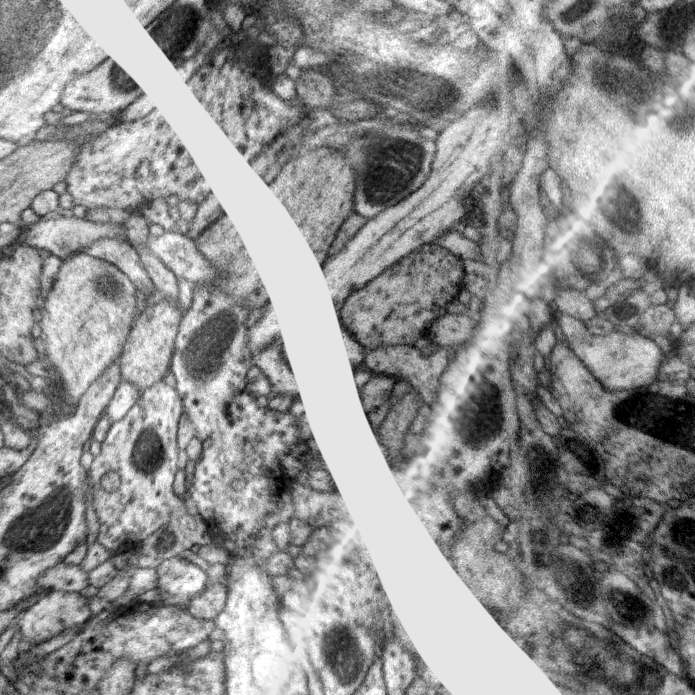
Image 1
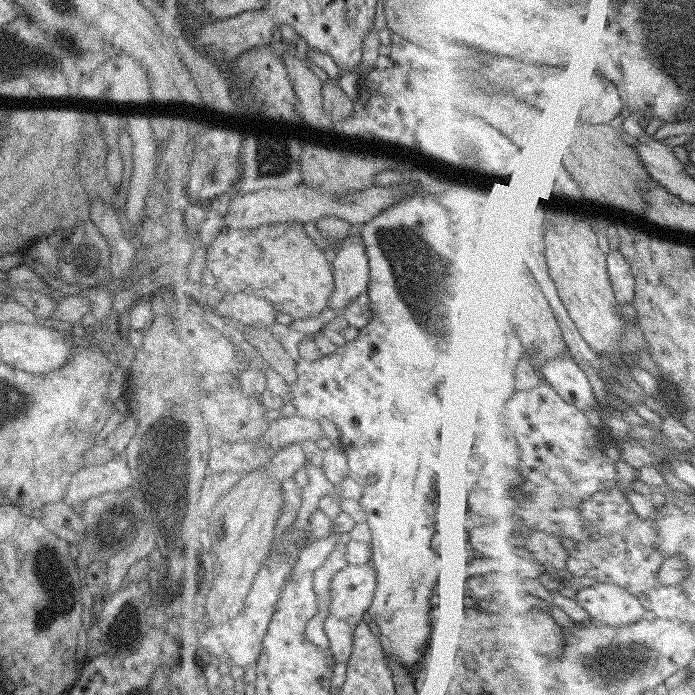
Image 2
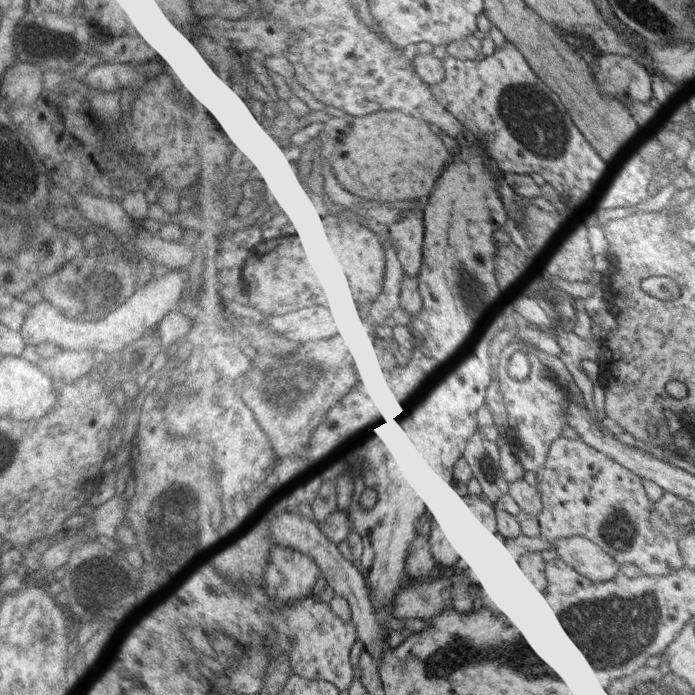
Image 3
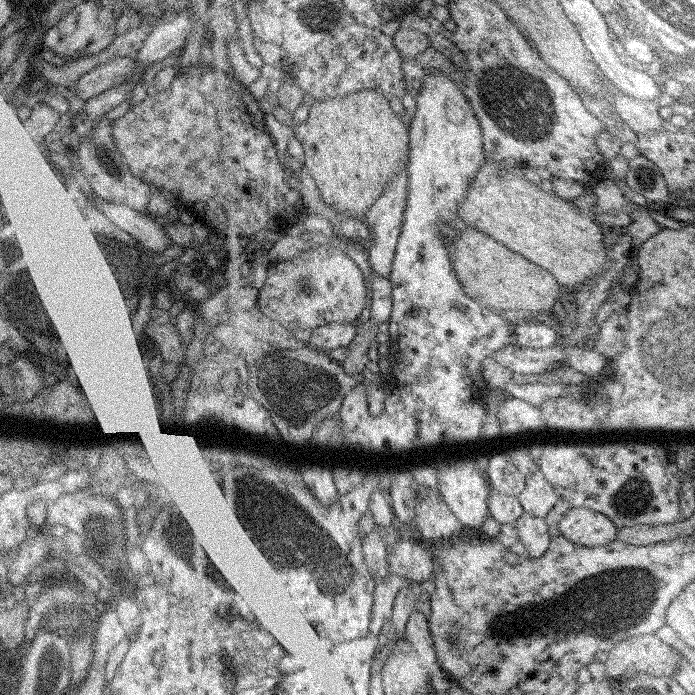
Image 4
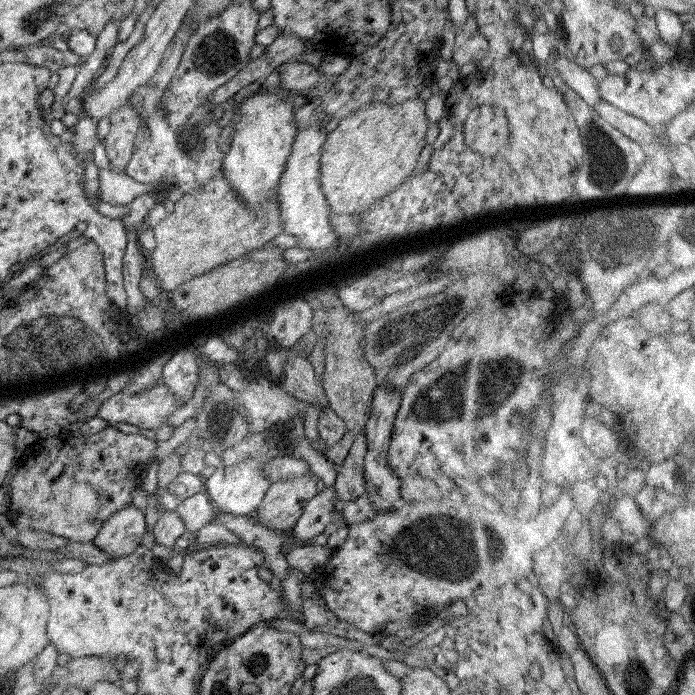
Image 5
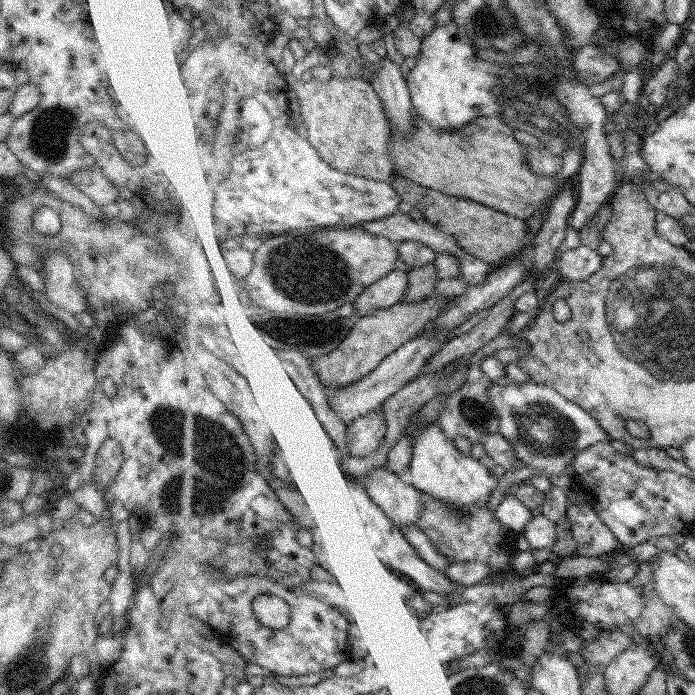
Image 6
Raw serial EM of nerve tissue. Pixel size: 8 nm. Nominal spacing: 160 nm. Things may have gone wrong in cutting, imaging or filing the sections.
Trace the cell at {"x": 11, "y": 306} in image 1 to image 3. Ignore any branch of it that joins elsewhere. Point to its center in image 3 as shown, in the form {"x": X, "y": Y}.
{"x": 657, "y": 341}

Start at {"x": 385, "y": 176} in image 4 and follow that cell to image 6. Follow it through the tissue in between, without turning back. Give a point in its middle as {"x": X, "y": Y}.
{"x": 347, "y": 123}

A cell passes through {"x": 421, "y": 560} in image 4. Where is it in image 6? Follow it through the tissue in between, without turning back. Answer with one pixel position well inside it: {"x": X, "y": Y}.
{"x": 331, "y": 594}

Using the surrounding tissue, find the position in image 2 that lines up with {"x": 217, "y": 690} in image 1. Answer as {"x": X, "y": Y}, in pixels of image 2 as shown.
{"x": 462, "y": 647}

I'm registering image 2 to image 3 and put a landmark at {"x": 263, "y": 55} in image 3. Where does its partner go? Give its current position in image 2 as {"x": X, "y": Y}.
{"x": 207, "y": 58}

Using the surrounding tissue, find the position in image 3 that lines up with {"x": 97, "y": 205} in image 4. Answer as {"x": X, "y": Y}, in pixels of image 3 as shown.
{"x": 72, "y": 215}

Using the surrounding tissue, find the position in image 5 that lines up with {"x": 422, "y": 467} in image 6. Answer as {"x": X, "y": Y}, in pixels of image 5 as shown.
{"x": 275, "y": 453}

